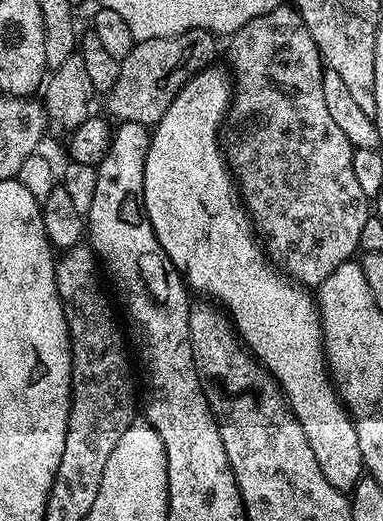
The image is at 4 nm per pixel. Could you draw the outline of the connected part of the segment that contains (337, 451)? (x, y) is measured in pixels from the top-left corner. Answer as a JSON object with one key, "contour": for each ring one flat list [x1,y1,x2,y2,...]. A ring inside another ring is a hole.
{"contour":[[219,65,204,67,187,80,177,97,173,97,169,109,165,109,165,117,154,124,145,157,143,212,153,225,161,249,165,249,167,262,185,277,186,286,194,294,196,291,203,295,199,297,206,297,225,308,243,346,279,383,287,404,295,411,297,421,301,421,301,429,305,429,305,437,309,437,309,445,317,456,317,465,321,465,329,483,339,491,350,493,365,475,361,441,357,441,355,422,335,390,327,365,323,322,316,296,271,263,262,244,253,239,256,228,251,226,250,216,243,210,234,176,224,159,220,129,229,110,232,85,230,76,223,73]]}

